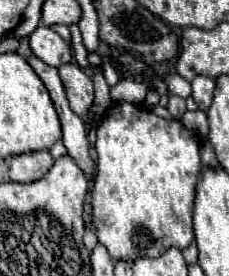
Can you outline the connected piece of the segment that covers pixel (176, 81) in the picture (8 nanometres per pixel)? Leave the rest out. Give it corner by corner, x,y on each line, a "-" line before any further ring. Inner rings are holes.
170,73
170,75
166,75
166,77
164,77
164,81
166,81
166,85
168,85
170,93
176,93
176,95
180,95
182,99
190,97
190,93
192,93
192,89
190,89
190,83
188,83
184,77
180,77
178,73

